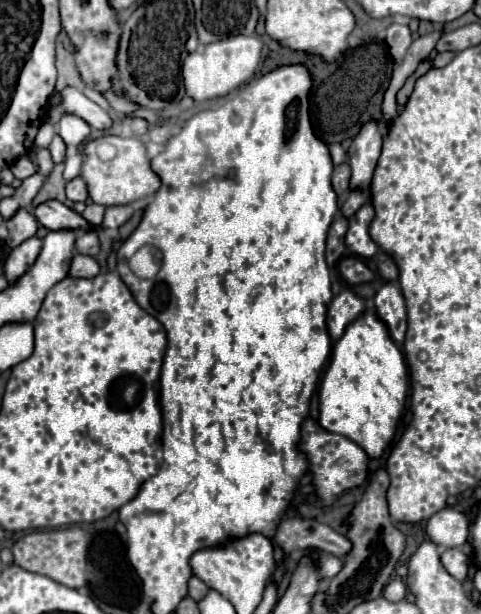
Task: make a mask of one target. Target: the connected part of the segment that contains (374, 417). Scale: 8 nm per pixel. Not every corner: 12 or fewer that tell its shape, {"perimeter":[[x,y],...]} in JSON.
{"perimeter":[[367,310],[333,348],[319,424],[369,458],[407,402],[403,352]]}

